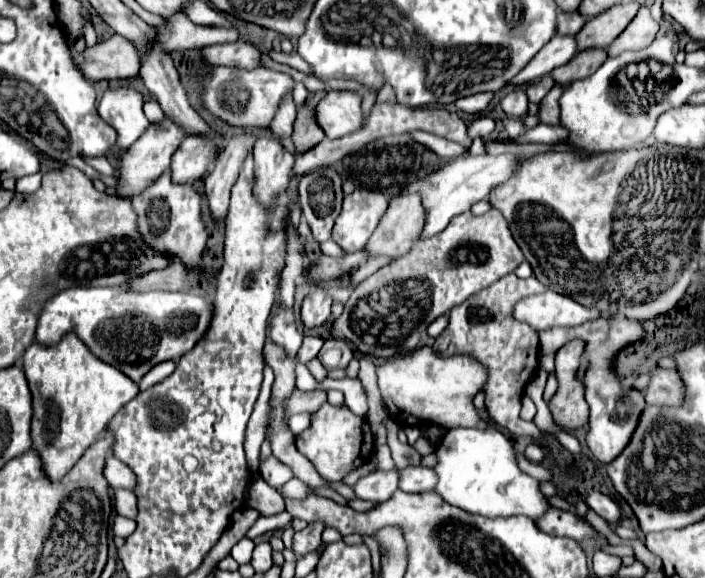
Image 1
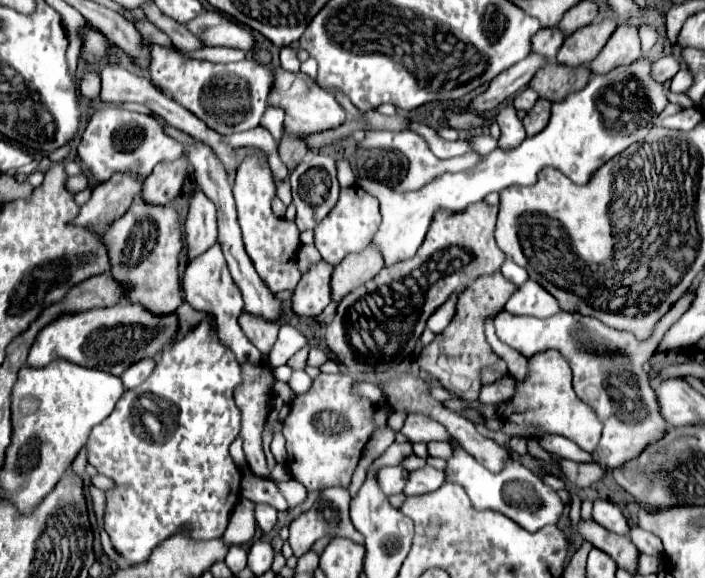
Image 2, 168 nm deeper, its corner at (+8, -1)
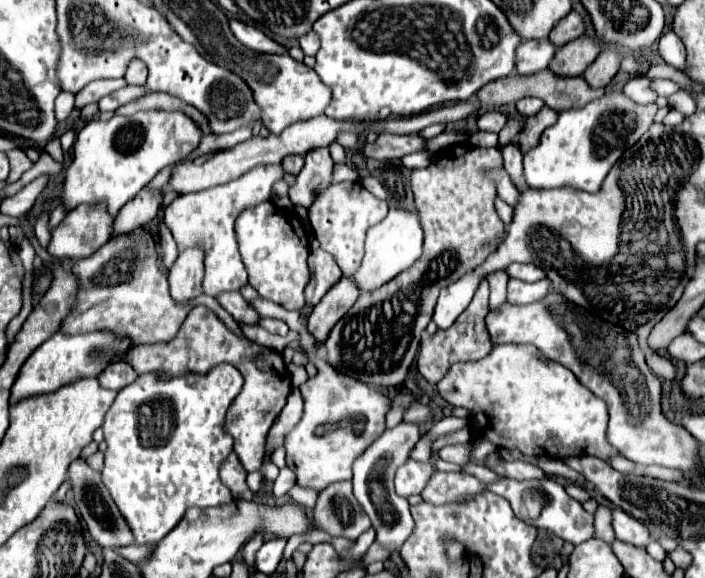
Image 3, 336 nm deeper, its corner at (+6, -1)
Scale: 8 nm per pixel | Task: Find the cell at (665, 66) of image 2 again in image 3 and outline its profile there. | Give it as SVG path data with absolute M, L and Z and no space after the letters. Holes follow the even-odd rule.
M630 79L622 93L630 99L634 99L636 103L654 103L656 101L656 93L650 89L650 79Z

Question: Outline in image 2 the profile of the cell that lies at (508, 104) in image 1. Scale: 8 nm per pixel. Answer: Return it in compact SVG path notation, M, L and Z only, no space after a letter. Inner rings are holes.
M506 105L498 111L498 117L496 117L500 129L502 129L502 137L500 137L500 145L502 149L512 149L516 145L520 145L526 137L526 131L524 131L524 125L522 121L518 119L516 115L516 109L512 105Z

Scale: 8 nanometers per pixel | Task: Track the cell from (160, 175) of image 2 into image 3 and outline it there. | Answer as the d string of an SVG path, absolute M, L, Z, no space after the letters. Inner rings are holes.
M142 189L142 191L140 191L130 203L126 203L126 205L118 211L118 215L114 217L114 235L126 235L126 233L130 233L130 231L134 231L134 229L138 229L138 227L146 227L146 225L156 217L158 209L160 209L160 191L152 193L152 191L148 191L148 189Z

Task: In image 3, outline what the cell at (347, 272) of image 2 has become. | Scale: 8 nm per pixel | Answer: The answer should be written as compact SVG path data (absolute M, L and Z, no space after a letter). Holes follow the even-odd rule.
M348 277L338 281L330 293L322 297L322 301L312 309L308 317L308 333L318 341L326 341L332 327L346 315L346 311L356 303L360 291L356 291L356 285L350 283Z

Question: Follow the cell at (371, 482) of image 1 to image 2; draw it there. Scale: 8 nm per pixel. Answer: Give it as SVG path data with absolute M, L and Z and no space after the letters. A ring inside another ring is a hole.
M382 467L376 473L378 487L384 491L384 495L402 493L404 483L406 483L406 477L408 477L408 471L402 469L402 467Z

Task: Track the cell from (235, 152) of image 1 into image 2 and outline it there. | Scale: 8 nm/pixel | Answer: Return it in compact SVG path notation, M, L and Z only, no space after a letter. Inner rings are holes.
M196 191L190 199L190 211L186 217L188 257L194 259L196 255L210 249L214 243L216 243L216 207L202 191Z

